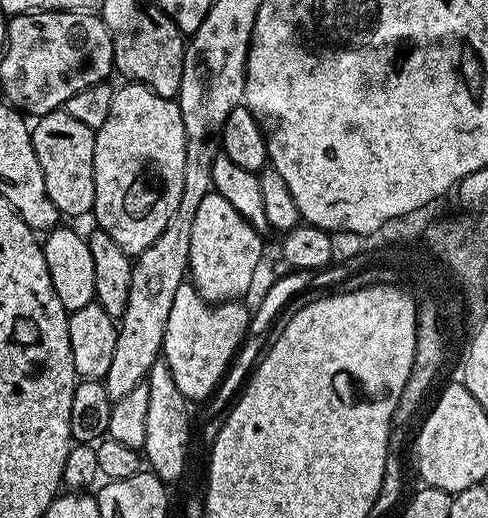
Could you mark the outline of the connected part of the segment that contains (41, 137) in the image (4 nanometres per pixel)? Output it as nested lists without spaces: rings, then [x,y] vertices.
[[[63,108],[42,115],[36,122],[39,123],[34,123],[31,131],[33,152],[37,152],[49,199],[53,200],[60,215],[90,215],[95,208],[95,131],[81,124],[81,120],[73,120],[73,116],[69,116]]]

